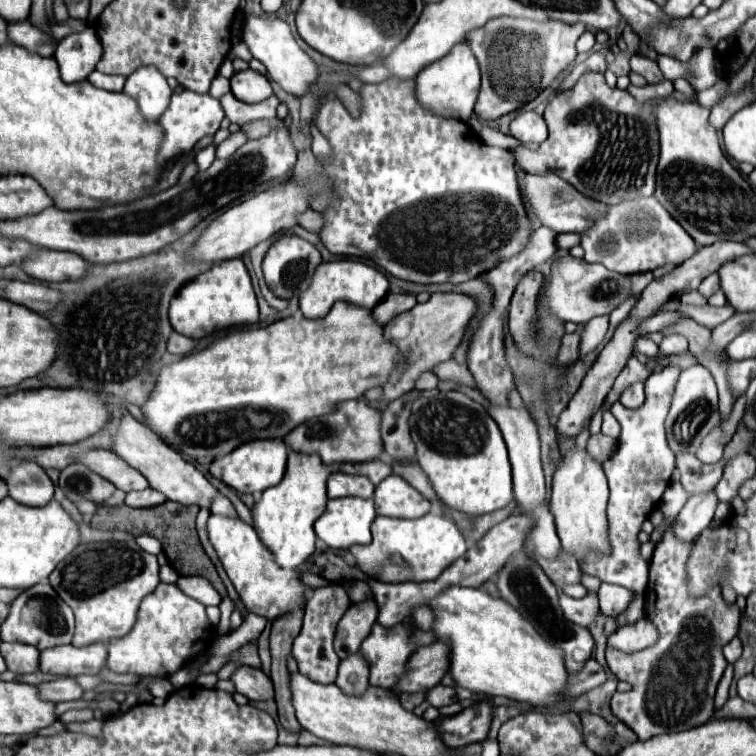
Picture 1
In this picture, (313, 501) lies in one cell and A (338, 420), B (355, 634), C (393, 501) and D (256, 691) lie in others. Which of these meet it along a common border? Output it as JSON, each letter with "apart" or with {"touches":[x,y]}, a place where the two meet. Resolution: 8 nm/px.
{"A":{"touches":[315,454]},"B":"apart","C":"apart","D":"apart"}

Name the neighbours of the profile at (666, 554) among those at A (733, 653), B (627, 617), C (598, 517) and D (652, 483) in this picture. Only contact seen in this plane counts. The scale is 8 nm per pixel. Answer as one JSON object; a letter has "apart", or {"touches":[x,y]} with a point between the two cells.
{"A":{"touches":[722,650]},"B":{"touches":[643,604]},"C":"apart","D":{"touches":[648,576]}}

